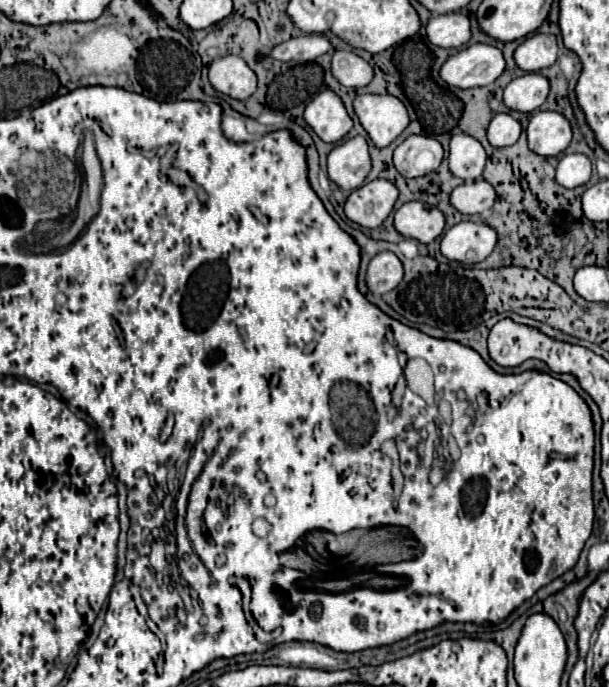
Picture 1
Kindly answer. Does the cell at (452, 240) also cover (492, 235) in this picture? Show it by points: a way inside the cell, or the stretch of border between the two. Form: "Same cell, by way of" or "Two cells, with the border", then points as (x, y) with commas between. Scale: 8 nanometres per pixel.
Same cell, by way of (477, 227)

